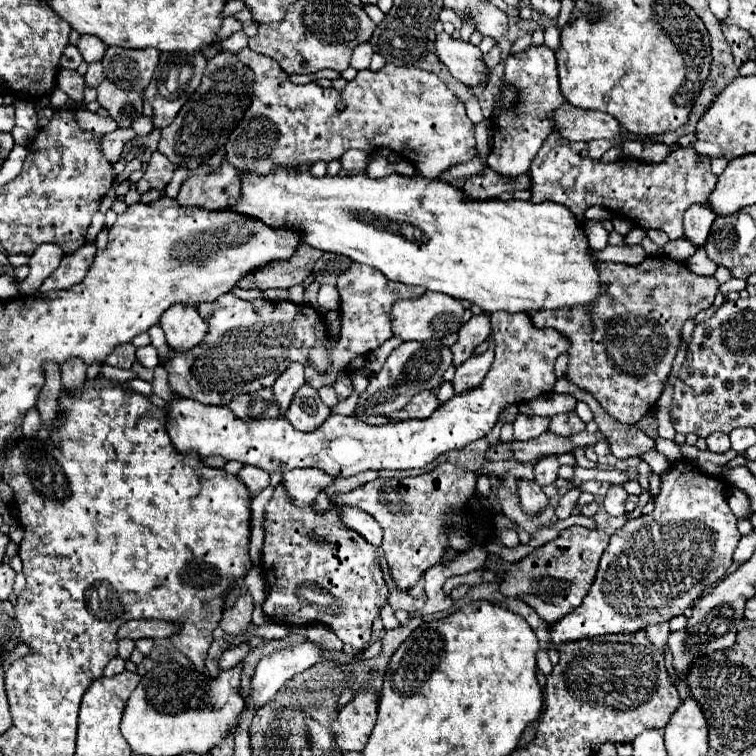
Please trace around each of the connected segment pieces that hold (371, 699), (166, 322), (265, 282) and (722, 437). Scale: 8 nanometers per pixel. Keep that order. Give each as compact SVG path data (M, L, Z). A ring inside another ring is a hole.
M372 687L362 689L334 719L334 741L340 751L362 751L376 723L378 699Z
M172 305L162 313L158 325L164 329L168 345L176 351L192 349L206 335L206 323L194 305Z
M302 243L298 245L298 253L290 261L282 261L282 265L266 265L266 269L256 269L250 277L244 277L238 285L242 289L288 289L292 285L300 285L312 271L314 261L322 257L322 251Z
M712 433L710 437L706 437L708 449L716 451L716 453L724 453L730 449L730 439L726 433Z

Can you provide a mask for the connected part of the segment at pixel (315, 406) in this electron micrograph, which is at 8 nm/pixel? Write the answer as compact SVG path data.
M304 385L296 391L288 411L286 411L286 419L302 431L310 431L310 429L318 429L318 425L322 425L322 421L326 421L326 417L330 415L330 407L326 407L320 397L318 391L310 385Z

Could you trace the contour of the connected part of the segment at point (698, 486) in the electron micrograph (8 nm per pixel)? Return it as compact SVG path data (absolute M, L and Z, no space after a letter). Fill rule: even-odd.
M686 459L676 461L668 471L660 473L660 493L656 495L656 509L650 515L628 521L610 537L590 593L578 609L554 623L554 627L550 629L550 647L558 649L558 645L562 643L578 641L582 637L624 631L632 633L638 629L646 629L652 623L670 621L672 617L682 615L706 591L722 581L726 577L726 569L732 565L732 553L742 537L736 527L738 519L728 507L728 489L730 487L726 481L700 473L700 469ZM608 571L614 577L612 581L606 579Z

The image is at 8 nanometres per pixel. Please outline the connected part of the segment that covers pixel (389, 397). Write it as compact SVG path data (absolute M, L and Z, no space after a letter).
M410 341L410 343L402 343L398 349L394 349L384 367L372 375L370 385L366 387L366 391L358 397L358 405L354 409L354 417L358 413L366 413L366 415L390 415L400 411L406 403L410 403L410 399L424 391L424 389L436 389L442 383L444 371L450 367L452 363L452 351L442 345L440 341L426 341L426 343L418 343L418 341Z

